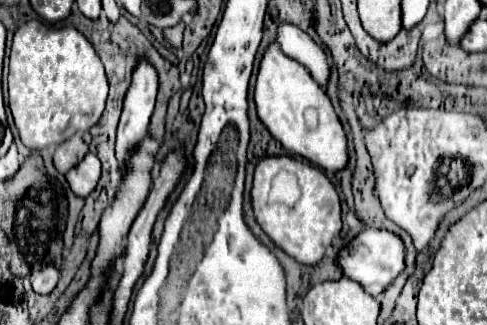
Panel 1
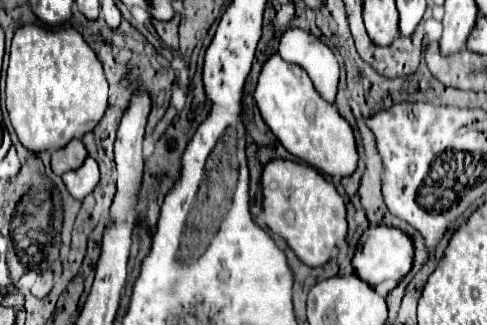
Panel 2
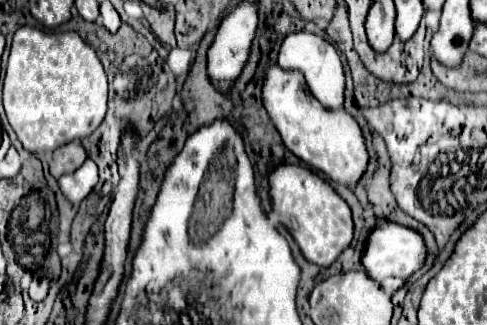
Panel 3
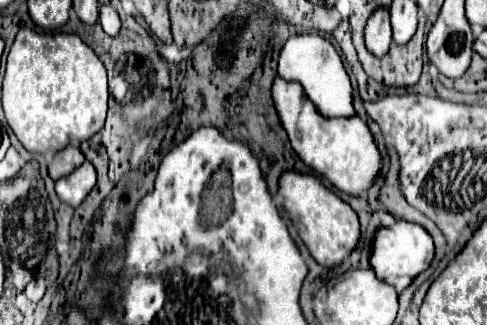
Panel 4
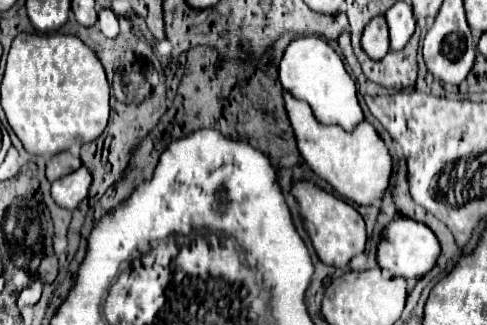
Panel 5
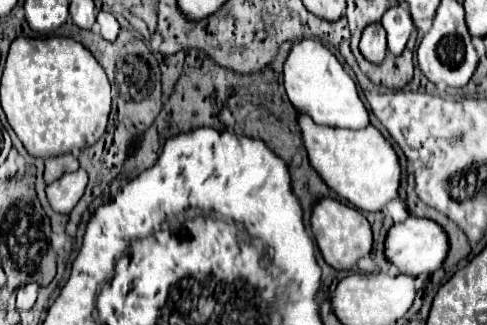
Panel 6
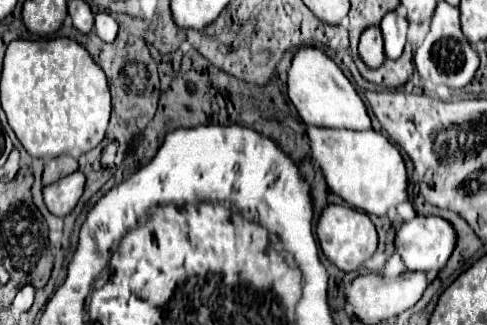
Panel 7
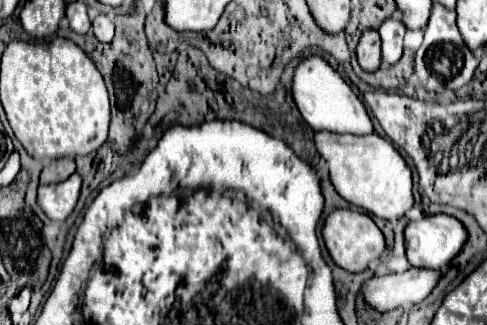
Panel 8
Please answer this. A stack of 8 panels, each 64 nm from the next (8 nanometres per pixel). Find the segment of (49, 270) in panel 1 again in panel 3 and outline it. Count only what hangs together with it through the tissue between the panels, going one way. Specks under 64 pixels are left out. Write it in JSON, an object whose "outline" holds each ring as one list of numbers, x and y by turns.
{"outline":[[48,278,34,279,31,283,28,293,31,299,36,302,42,301,50,288,50,280]]}

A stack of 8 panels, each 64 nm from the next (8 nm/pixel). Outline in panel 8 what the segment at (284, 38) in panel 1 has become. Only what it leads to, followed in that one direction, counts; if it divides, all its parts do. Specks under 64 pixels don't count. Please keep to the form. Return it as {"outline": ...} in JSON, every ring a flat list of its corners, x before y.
{"outline":[[312,56,302,60,294,72,292,82,294,102,302,114,302,118,316,130,326,130,334,134,356,134,366,136,372,134,372,120,360,102,360,98,352,92,352,88,342,80,342,76,320,56]]}

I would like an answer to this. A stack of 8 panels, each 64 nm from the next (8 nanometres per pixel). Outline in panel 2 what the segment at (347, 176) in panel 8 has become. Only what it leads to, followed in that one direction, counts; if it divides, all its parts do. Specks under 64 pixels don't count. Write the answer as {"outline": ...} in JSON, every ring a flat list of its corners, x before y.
{"outline":[[278,54,268,58,260,72,254,98,264,122,290,154,302,158,312,168,334,180,342,180,356,172,358,148,350,122,338,112,336,106,318,96,308,74,300,66,284,62]]}

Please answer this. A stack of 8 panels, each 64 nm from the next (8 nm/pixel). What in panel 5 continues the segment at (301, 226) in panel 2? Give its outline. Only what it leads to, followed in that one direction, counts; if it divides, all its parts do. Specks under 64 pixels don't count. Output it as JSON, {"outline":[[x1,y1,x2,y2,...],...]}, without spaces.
{"outline":[[296,182,294,184,294,196,304,220,304,228,312,240,312,246,318,254,318,258,334,268,344,268,350,264,350,260,364,252,366,248,366,222,358,214,358,210,344,200,336,198,334,194,324,192,322,188,310,184,310,182]]}

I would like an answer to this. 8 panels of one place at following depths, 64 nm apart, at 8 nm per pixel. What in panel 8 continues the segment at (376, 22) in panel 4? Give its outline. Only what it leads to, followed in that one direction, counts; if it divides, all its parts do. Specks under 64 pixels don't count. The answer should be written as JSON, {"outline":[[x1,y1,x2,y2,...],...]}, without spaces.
{"outline":[[366,30,360,36,356,58,364,72,376,72,380,68,380,36,376,30]]}

